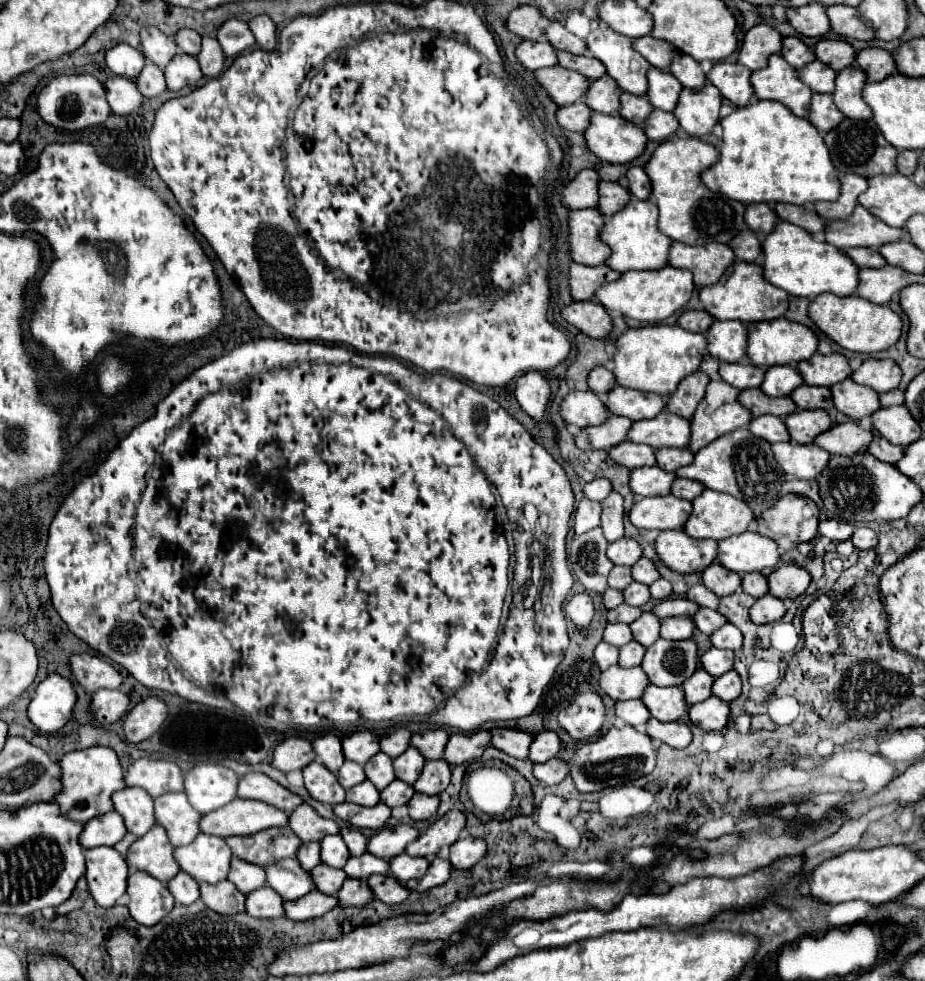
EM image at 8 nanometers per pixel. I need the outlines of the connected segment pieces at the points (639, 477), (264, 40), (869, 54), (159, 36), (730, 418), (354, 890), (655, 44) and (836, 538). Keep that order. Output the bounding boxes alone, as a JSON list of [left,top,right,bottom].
[[630,467,674,497],[248,15,276,51],[856,47,894,81],[140,27,178,69],[688,401,752,453],[336,879,372,907],[632,35,674,71],[818,521,854,543]]

